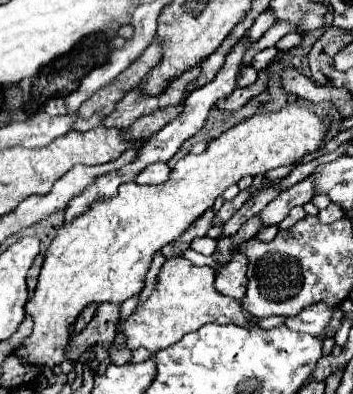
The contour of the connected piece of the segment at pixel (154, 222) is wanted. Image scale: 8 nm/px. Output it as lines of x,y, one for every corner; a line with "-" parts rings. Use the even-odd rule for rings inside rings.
286,106
278,112
256,114
238,126
226,130
220,138
212,140
202,154
188,154
174,166
170,180
158,186
140,186
136,182
126,182
120,186
118,194
108,200
98,200
92,208
74,218
72,224
62,224
58,228
56,238
46,250
42,272
38,276
38,284
34,296
26,302
24,312
32,318
34,328
32,334
16,348
16,356
20,356
28,366
36,368
54,368
62,360
66,360
66,346
68,346
68,330
80,316
80,312
90,304
104,304
114,302
122,304
130,296
142,290
146,272
154,254
178,238
196,218
200,218
208,208
212,208
214,200
232,184
236,184
242,176
260,176
278,166
298,164
306,154
316,152
320,142
328,130
328,122
304,106

